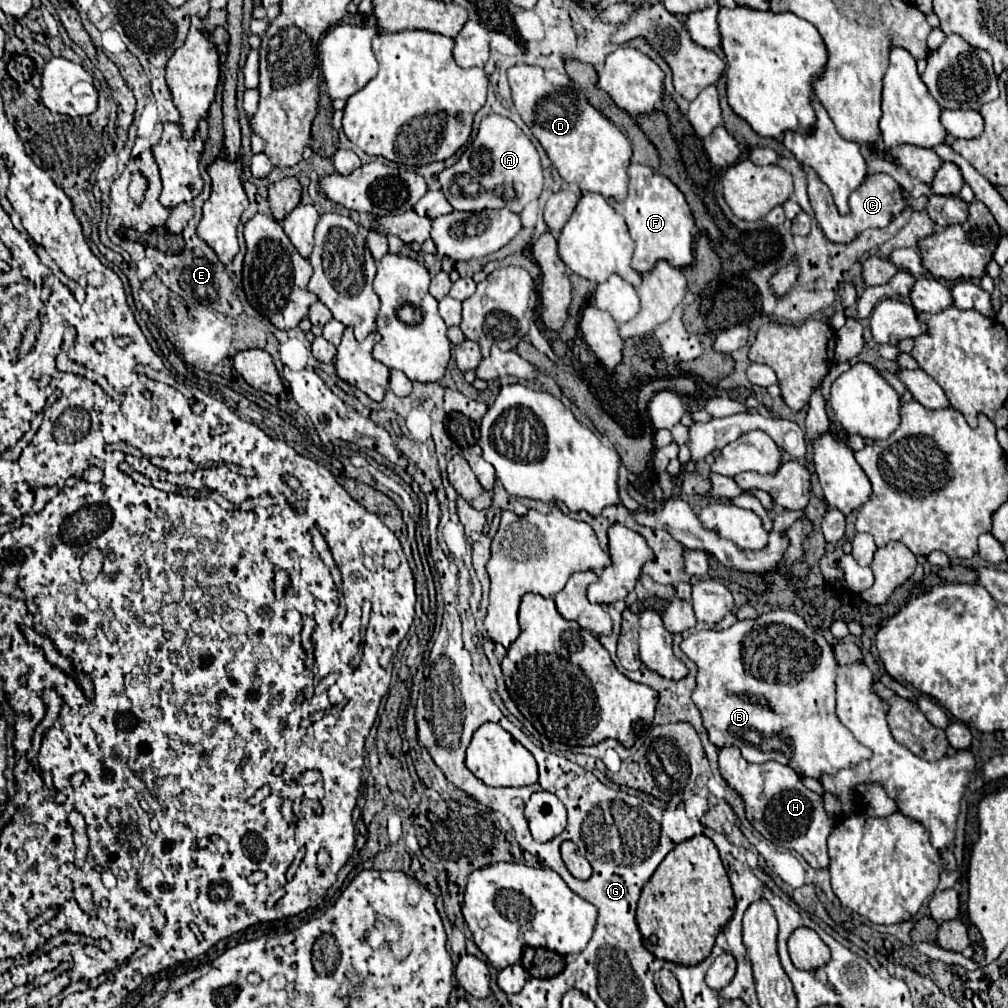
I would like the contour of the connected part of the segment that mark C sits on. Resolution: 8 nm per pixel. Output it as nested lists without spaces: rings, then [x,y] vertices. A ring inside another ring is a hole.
[[[805,169],[807,173],[807,191],[809,191],[809,201],[811,207],[815,211],[815,219],[819,223],[819,227],[823,229],[825,237],[833,243],[851,243],[853,239],[857,239],[865,229],[883,229],[891,223],[891,219],[895,215],[899,215],[901,211],[905,211],[907,207],[911,211],[925,211],[927,205],[927,197],[903,197],[903,187],[897,185],[889,175],[883,173],[873,173],[865,179],[865,185],[861,185],[859,189],[853,191],[849,205],[851,205],[851,213],[849,217],[841,217],[841,213],[837,213],[837,207],[833,205],[833,197],[829,195],[829,189],[825,189],[825,183],[813,173],[813,169]]]

